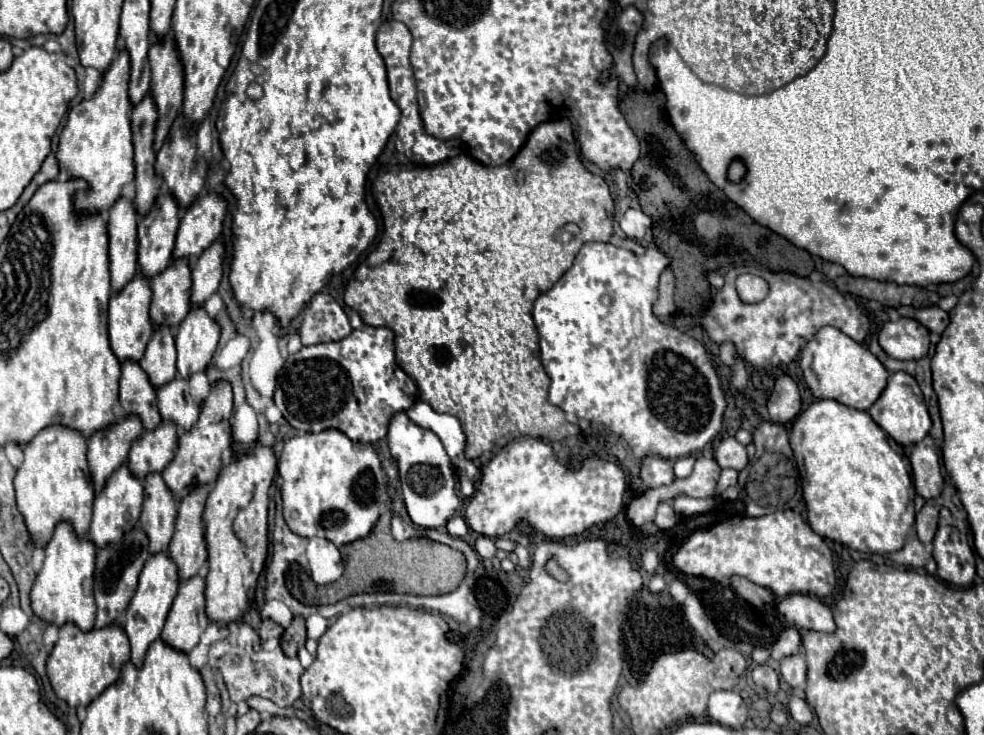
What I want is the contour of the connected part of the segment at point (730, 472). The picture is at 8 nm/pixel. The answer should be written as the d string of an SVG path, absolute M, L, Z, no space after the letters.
M722 469L720 479L718 479L718 485L716 485L716 493L726 491L726 487L736 485L736 481L738 481L738 473L734 469Z

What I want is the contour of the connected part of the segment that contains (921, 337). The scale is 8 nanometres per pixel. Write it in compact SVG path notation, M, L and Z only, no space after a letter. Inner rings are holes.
M898 319L882 325L878 343L892 357L900 361L922 359L928 353L930 339L928 329L914 319Z

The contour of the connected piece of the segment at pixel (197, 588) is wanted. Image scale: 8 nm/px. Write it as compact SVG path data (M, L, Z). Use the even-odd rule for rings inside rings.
M192 577L178 587L178 595L174 597L160 639L176 651L190 653L190 649L198 645L206 627L208 617L204 613L204 579Z

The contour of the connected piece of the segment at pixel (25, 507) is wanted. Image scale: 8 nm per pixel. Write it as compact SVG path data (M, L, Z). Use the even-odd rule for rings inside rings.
M60 425L42 429L24 447L24 463L16 473L14 489L16 505L26 521L32 543L46 547L58 523L70 523L78 539L86 537L94 503L94 485L86 463L86 439L74 429L64 429Z

